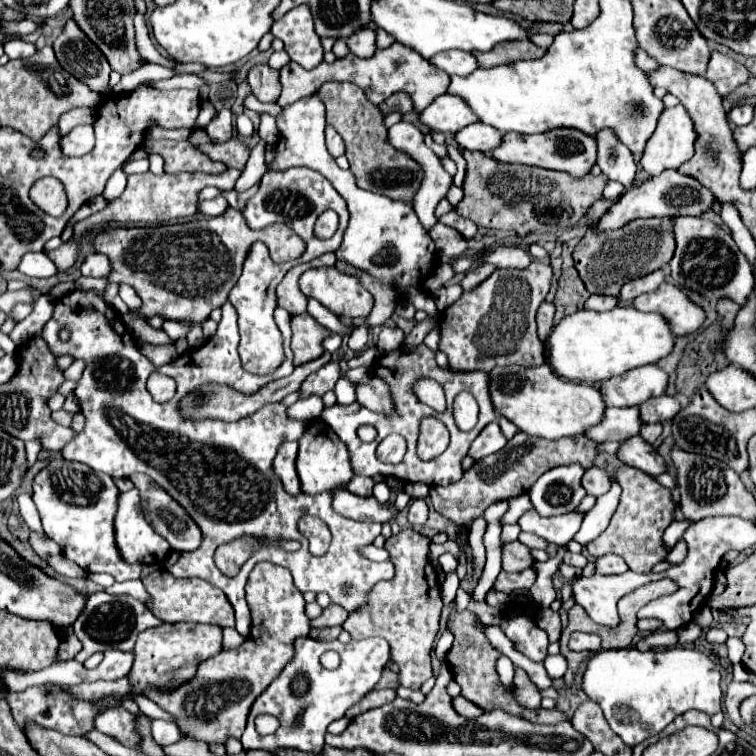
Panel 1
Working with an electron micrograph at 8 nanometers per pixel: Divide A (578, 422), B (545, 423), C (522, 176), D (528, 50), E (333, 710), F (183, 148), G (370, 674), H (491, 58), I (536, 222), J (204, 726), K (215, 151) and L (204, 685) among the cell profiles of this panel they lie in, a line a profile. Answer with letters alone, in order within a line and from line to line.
A B
C I
D H
E G
F
J L
K

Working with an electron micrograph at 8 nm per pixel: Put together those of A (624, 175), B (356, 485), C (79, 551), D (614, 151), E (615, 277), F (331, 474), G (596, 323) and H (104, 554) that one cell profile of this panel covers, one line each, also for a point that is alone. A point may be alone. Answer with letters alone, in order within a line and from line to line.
A D
B
C H
E
F
G

